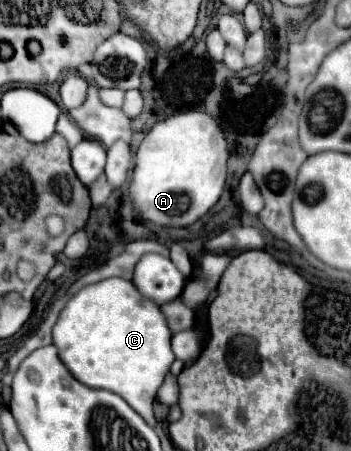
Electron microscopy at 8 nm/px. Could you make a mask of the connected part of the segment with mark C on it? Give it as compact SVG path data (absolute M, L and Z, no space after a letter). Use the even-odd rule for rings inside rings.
M119 277L103 279L99 283L83 287L67 301L57 323L53 325L53 345L59 349L59 359L71 371L71 375L75 375L75 379L83 381L87 387L107 389L123 397L145 419L149 427L157 425L151 407L155 401L155 391L159 389L165 373L175 361L169 339L171 339L171 331L159 307L153 301L141 297L141 293L135 289L131 281Z

